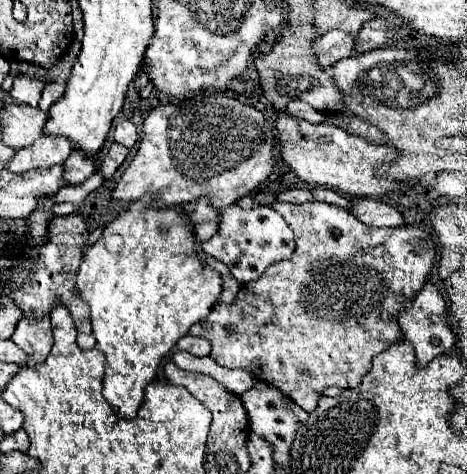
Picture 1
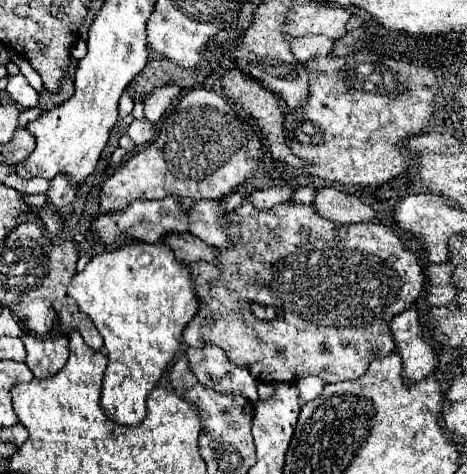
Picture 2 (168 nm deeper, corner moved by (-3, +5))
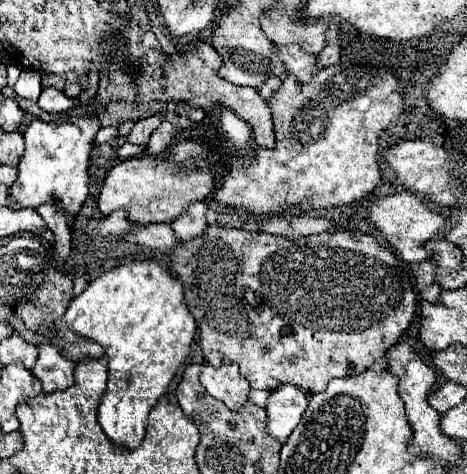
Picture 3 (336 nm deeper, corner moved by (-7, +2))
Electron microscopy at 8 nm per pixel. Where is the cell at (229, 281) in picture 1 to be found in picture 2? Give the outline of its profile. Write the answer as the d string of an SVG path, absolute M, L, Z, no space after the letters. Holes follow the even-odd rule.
M169 234L165 238L165 242L171 246L171 250L175 252L175 258L179 262L185 264L193 264L193 262L209 262L209 264L217 264L217 250L213 246L207 246L203 240L195 238L193 234Z

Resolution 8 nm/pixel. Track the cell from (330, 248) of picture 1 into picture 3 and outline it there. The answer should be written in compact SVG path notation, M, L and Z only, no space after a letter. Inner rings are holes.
M219 225L207 227L199 237L191 241L181 241L171 253L171 269L179 277L179 281L185 287L185 299L189 303L189 309L199 325L201 335L201 349L205 355L205 361L209 365L223 365L223 363L237 363L243 377L251 383L253 389L265 389L273 391L279 389L285 383L295 385L297 389L303 389L303 393L317 393L327 389L327 383L335 377L351 377L365 371L383 371L387 369L387 349L397 343L399 335L409 327L415 309L417 309L417 297L413 291L413 279L409 269L395 257L395 253L387 247L383 247L375 237L365 235L361 231L335 231L335 233L321 233L321 235L309 235L309 237L275 237L259 231L245 231L245 229L223 229Z

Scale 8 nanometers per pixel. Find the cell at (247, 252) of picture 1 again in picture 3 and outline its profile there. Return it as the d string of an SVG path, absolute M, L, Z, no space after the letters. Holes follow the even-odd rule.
M195 201L187 207L183 217L177 217L175 221L171 221L169 225L175 237L179 237L181 241L189 241L191 237L201 235L205 231L205 209L207 205L203 201Z

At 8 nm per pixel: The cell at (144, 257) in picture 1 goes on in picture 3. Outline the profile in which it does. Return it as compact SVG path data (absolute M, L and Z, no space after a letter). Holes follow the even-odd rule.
M155 261L125 263L121 267L105 271L101 277L91 281L89 287L69 303L63 319L73 329L73 333L87 337L103 347L109 365L109 381L99 403L99 425L103 427L111 443L125 449L135 449L145 437L149 411L163 397L171 379L187 359L195 337L197 325L193 315L189 313L181 281L171 277Z

